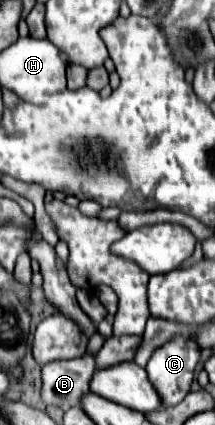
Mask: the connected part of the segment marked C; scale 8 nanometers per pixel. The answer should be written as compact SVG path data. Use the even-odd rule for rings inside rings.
M173 336L173 340L153 352L145 370L155 390L161 394L163 406L175 406L189 394L199 358L199 344L195 338L185 336Z

